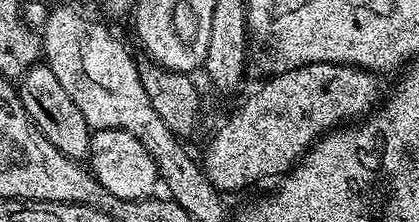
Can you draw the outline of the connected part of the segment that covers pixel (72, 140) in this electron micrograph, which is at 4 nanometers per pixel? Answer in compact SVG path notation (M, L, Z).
M40 61L27 70L23 78L18 80L17 94L25 113L41 129L44 137L51 142L65 157L70 159L86 160L90 153L92 137L91 126L81 117L81 109L73 105L69 93L61 86L61 81L53 74L53 69L47 67L46 62Z

